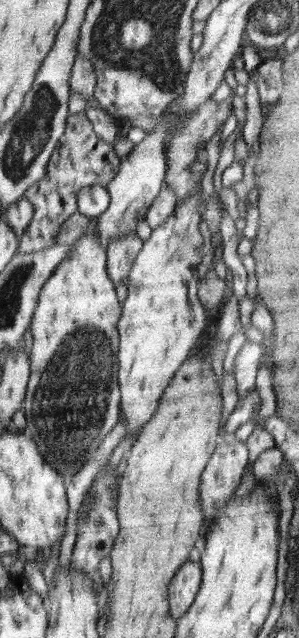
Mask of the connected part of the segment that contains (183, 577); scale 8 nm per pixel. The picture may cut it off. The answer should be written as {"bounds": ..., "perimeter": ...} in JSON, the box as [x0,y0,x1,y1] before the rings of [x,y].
{"bounds":[168,561,201,622],"perimeter":[[[188,561],[181,564],[168,584],[170,615],[176,622],[183,616],[195,600],[201,582],[201,564]]]}

